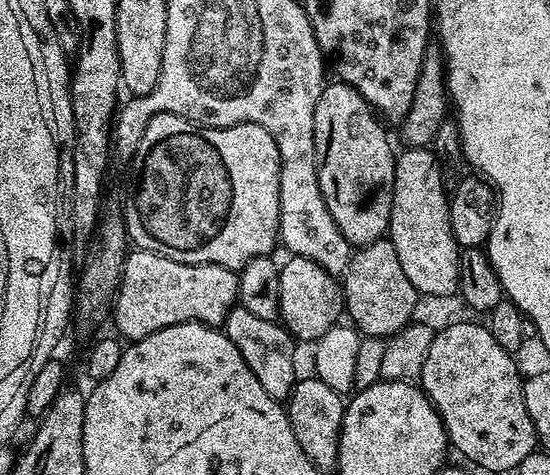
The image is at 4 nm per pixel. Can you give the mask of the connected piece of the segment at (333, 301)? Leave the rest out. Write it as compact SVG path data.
M290 256L288 260L286 265L280 266L280 320L298 342L316 343L329 328L342 320L345 313L345 294L342 282L311 259Z

